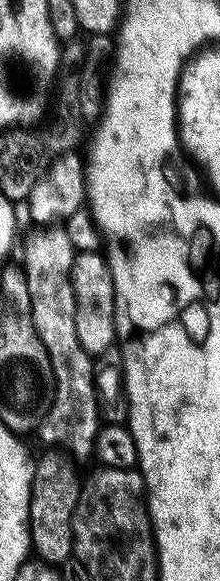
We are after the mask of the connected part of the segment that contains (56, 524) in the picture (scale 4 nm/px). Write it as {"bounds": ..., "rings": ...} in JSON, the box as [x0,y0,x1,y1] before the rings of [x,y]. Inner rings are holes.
{"bounds":[30,453,81,563],"rings":[[[46,453],[42,458],[37,458],[34,482],[30,484],[30,543],[41,560],[51,563],[71,560],[74,551],[72,518],[81,489],[78,469],[64,454]]]}

